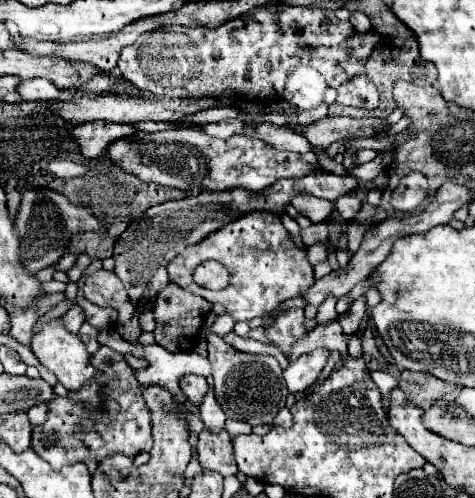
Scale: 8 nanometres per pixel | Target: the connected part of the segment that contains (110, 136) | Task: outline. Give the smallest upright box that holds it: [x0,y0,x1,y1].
[73,122,139,158]

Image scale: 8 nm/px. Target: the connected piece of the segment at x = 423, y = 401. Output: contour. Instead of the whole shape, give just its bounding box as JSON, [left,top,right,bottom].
[399,370,457,410]

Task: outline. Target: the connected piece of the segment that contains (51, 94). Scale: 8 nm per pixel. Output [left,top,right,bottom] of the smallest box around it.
[19,78,61,102]

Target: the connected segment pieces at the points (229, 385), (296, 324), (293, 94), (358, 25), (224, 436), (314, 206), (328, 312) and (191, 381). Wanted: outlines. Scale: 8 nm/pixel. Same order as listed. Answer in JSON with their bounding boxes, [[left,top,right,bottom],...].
[[207,334,289,426],[267,308,305,354],[283,66,325,110],[350,12,372,34],[197,428,237,478],[291,194,333,224],[317,296,337,322],[179,374,209,404]]

